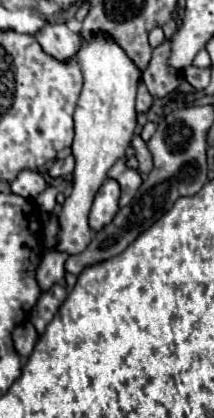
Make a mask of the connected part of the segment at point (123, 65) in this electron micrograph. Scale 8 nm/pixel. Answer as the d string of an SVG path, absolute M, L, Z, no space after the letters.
M94 35L90 41L82 41L82 49L78 51L78 63L80 63L80 69L84 75L84 89L80 93L76 113L74 113L74 143L72 143L72 155L76 157L74 189L66 197L64 207L60 211L62 229L60 229L60 243L58 243L58 249L66 251L68 255L82 253L88 247L88 243L92 241L92 229L88 227L90 205L92 205L96 191L104 183L108 169L126 153L126 147L132 141L134 127L136 127L134 101L136 101L136 87L138 87L138 79L140 79L140 69L126 57L126 53L114 41L104 39L102 35Z

